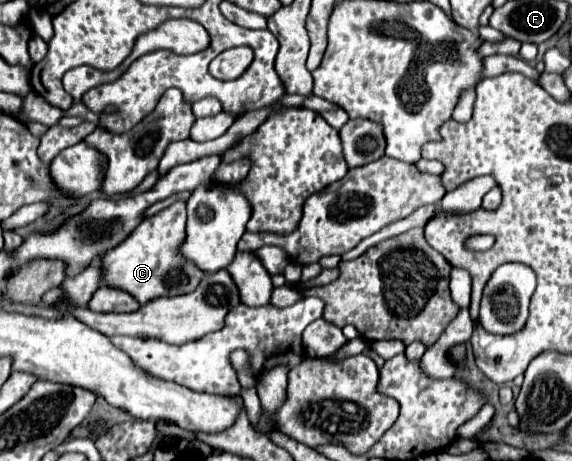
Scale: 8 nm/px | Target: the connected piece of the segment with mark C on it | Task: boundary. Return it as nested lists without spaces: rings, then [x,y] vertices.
[[[173,202],[169,208],[161,210],[153,218],[143,220],[121,246],[115,246],[109,250],[103,258],[103,284],[117,286],[129,294],[139,304],[147,304],[153,298],[161,296],[179,296],[193,292],[199,284],[205,272],[197,268],[193,262],[185,260],[179,252],[181,242],[185,240],[185,202]]]

